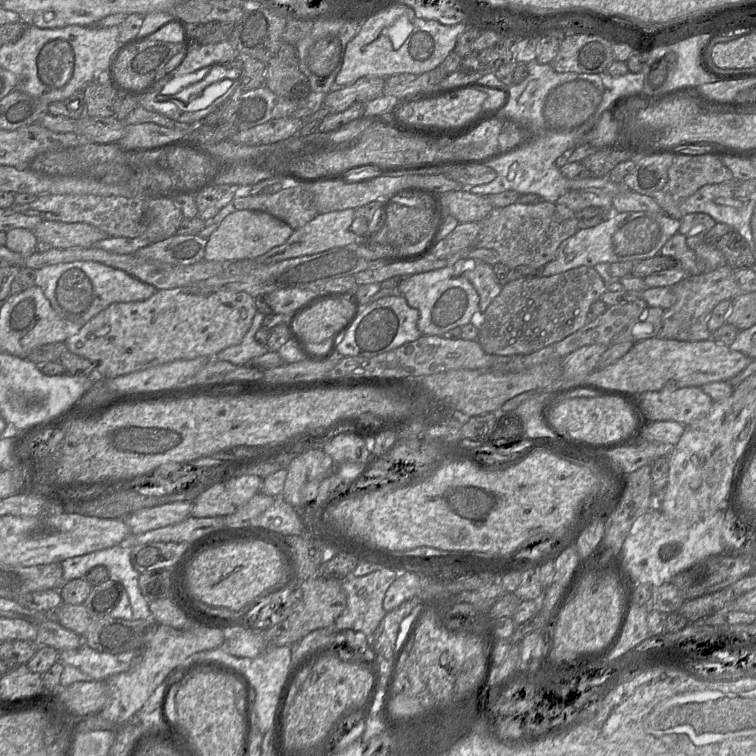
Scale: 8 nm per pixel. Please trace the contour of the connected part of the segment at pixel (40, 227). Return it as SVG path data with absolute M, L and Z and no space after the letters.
M43 220L33 230L38 240L52 248L91 247L108 237L103 231L86 223L64 223Z

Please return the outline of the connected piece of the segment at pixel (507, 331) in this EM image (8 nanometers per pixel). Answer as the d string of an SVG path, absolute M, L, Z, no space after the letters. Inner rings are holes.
M580 266L552 276L526 276L503 285L498 296L479 317L477 341L488 354L501 356L530 354L559 342L587 323L591 305L607 291L607 285L593 267Z

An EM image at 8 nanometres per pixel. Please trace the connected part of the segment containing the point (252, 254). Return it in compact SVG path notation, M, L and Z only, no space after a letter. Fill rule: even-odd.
M236 210L227 215L208 238L204 259L208 261L251 260L282 245L293 231L287 223L269 213Z

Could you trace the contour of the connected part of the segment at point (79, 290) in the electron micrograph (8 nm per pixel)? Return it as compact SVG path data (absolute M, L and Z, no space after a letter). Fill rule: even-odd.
M75 261L43 267L36 270L35 285L42 289L59 317L79 325L86 324L114 302L145 300L157 290L122 269L95 261Z

